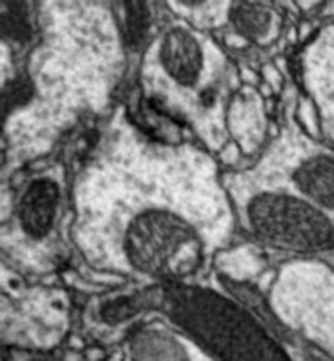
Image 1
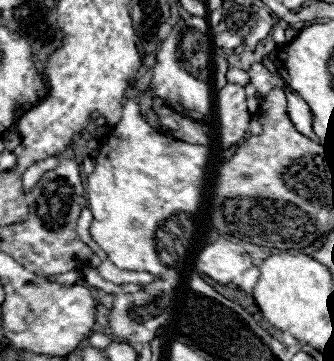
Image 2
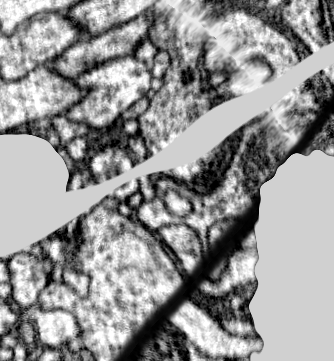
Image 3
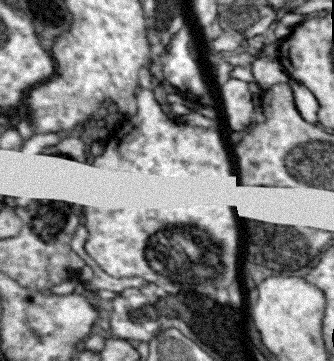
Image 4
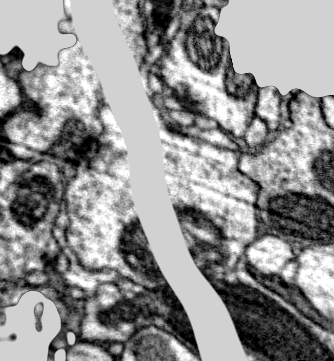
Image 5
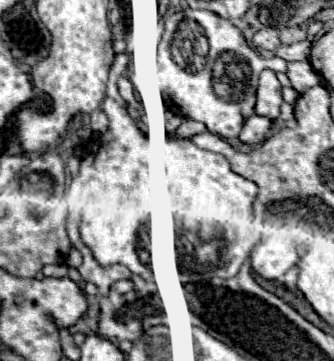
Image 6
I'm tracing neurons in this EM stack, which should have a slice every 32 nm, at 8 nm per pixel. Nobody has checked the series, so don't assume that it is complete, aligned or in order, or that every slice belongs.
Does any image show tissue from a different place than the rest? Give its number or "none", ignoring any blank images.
3

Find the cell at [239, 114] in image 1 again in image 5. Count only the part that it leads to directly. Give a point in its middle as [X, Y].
[268, 109]

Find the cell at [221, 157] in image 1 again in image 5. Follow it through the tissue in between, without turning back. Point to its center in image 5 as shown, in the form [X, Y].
[255, 136]

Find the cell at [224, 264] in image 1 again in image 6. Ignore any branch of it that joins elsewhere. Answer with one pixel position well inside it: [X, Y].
[271, 259]

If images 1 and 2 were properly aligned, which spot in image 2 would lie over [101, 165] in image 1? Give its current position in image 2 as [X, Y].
[111, 165]

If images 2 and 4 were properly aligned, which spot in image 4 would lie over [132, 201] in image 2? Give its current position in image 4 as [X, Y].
[125, 218]

